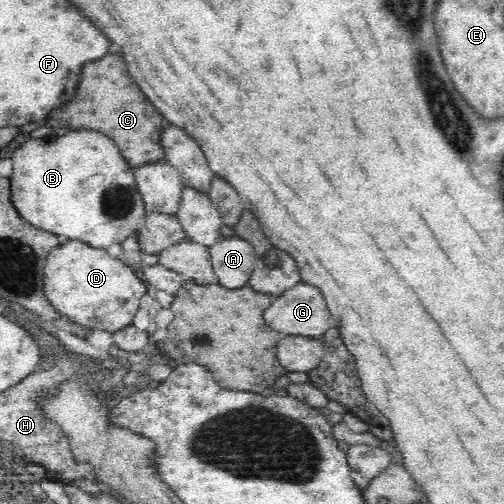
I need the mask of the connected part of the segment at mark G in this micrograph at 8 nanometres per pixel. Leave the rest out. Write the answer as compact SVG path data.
M302 282L289 288L286 292L278 296L278 298L274 298L272 306L264 312L264 318L266 318L266 324L272 330L280 332L282 336L298 335L316 339L320 338L328 328L336 326L336 320L332 318L328 306L324 302L322 291Z

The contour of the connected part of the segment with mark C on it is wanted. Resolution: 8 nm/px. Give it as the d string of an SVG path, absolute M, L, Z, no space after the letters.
M108 54L102 60L88 62L82 70L80 88L76 90L74 100L66 104L64 116L50 116L48 126L68 126L72 130L106 130L104 134L112 136L133 168L165 160L165 150L160 140L162 118L130 78L122 54Z

